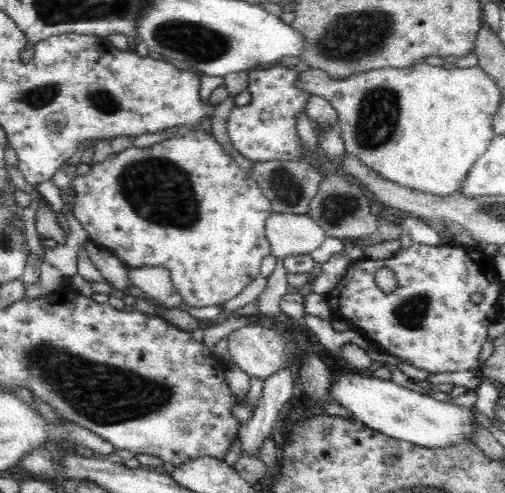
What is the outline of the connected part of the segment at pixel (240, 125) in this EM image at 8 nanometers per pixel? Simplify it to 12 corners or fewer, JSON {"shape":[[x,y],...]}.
{"shape":[[248,71],[251,102],[227,119],[234,150],[255,162],[305,158],[299,71]]}

